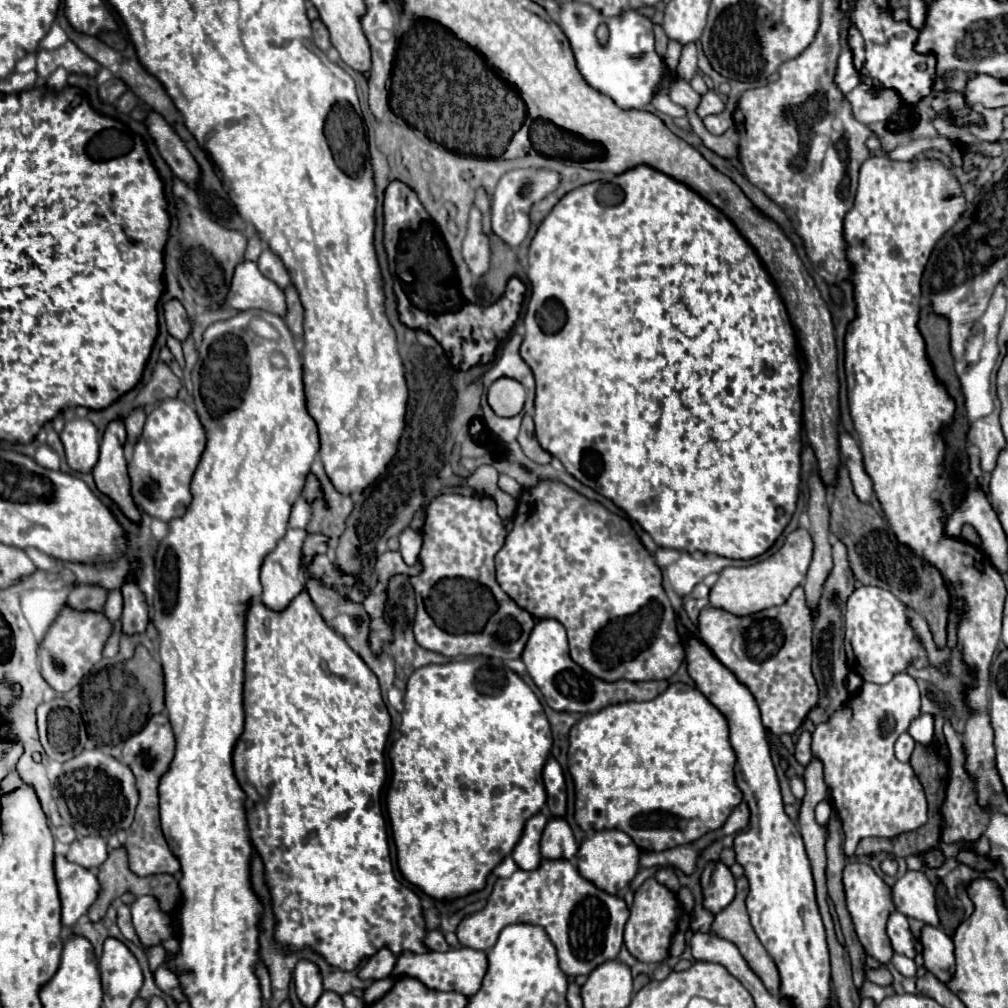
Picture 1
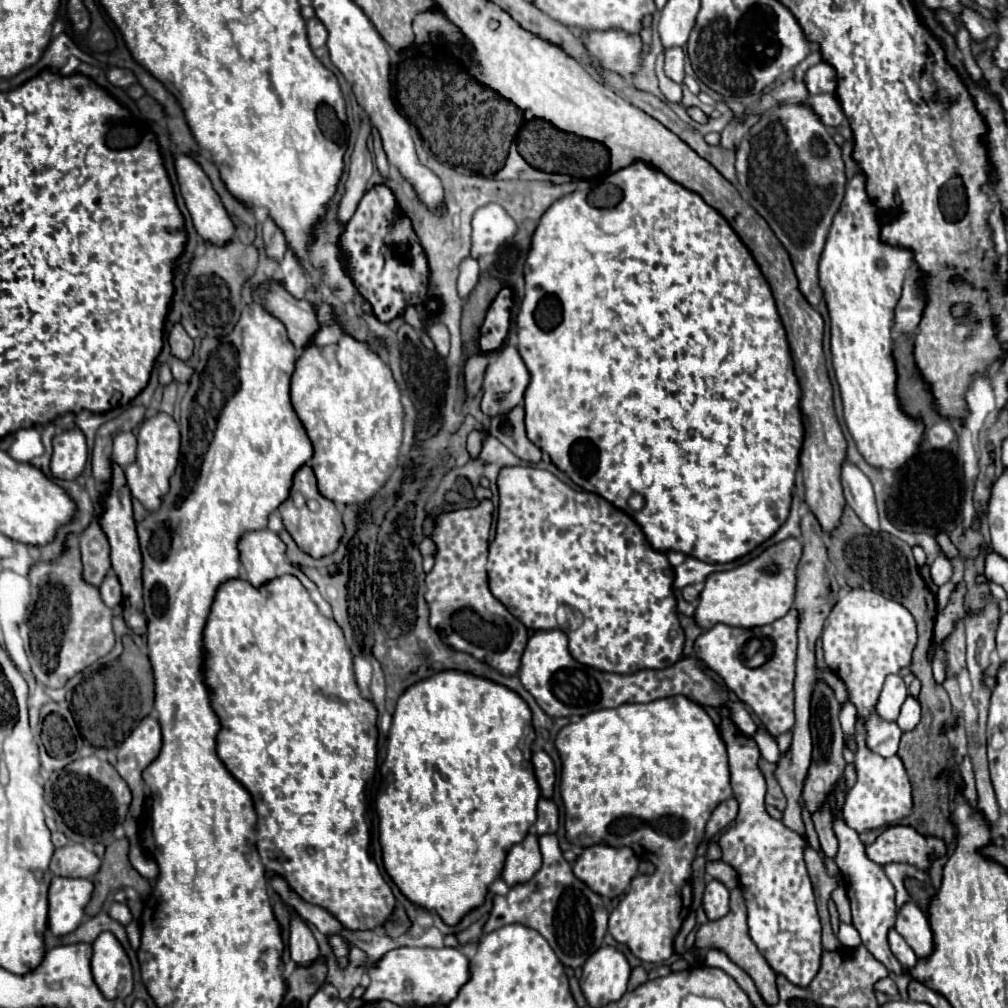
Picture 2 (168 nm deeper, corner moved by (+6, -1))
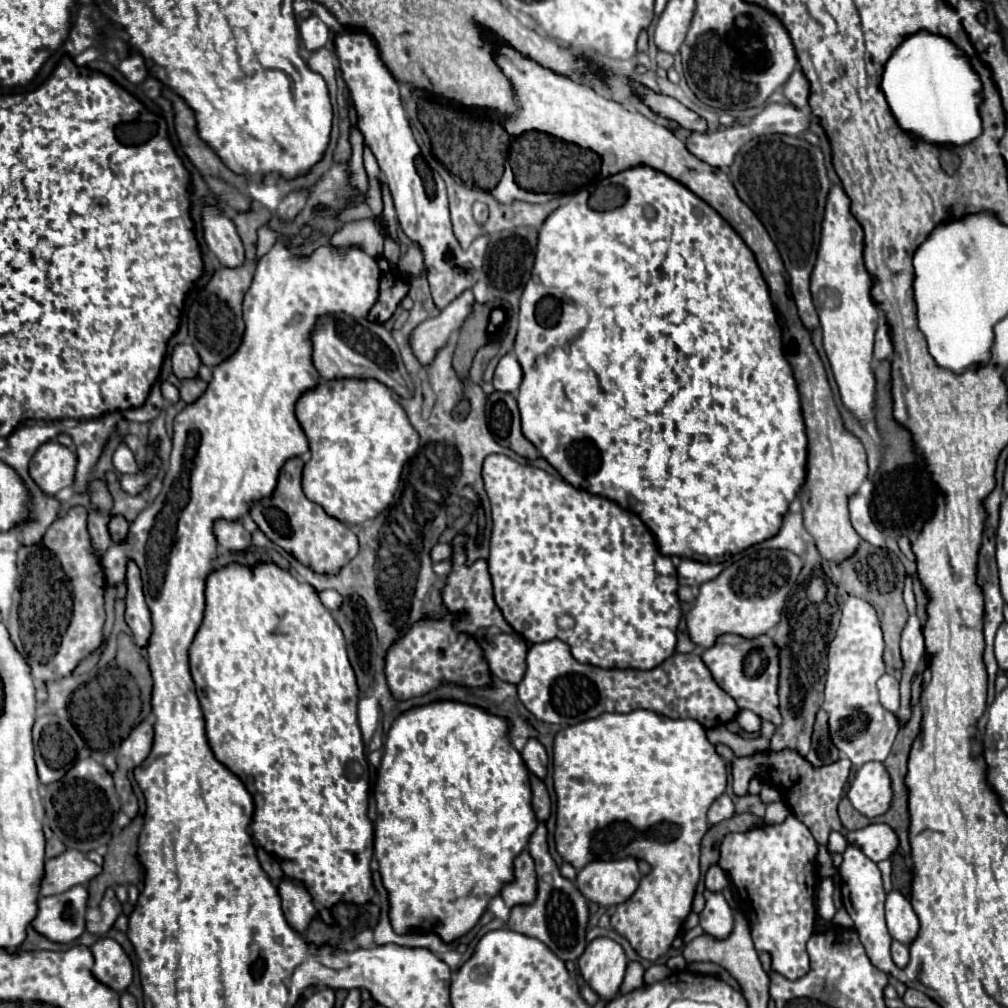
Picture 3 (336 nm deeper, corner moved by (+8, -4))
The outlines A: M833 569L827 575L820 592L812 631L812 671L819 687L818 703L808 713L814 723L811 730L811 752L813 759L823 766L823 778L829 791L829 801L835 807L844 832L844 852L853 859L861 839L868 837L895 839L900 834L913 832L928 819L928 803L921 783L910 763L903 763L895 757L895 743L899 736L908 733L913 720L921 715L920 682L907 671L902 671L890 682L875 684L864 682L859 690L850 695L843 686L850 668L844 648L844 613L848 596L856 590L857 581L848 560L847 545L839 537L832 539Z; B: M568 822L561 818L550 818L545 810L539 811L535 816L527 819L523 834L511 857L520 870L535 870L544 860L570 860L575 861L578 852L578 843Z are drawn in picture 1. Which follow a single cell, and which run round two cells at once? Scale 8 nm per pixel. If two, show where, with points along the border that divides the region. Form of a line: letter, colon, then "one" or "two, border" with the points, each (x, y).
A: two, border (850, 695), (842, 706), (825, 721), (820, 721), (814, 725)
B: two, border (550, 818), (542, 829), (539, 840), (542, 860)

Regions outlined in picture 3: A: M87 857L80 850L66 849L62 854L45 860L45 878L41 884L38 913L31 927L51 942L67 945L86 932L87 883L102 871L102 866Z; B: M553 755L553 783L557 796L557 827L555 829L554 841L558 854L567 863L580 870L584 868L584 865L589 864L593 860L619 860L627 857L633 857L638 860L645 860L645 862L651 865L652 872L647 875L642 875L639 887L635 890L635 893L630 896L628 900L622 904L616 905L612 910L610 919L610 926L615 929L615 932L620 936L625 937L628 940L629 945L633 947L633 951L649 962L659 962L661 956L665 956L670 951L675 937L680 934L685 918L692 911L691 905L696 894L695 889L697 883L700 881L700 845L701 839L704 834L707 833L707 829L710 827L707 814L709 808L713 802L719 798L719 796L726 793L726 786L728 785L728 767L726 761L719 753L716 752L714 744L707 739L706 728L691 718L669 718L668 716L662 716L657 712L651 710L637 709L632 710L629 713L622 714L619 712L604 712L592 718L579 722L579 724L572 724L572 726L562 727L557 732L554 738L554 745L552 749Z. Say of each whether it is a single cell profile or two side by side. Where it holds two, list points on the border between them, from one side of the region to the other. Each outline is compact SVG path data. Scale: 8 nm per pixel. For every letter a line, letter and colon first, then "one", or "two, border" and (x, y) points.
A: two, border (86, 885), (73, 885), (59, 893), (40, 897)
B: one

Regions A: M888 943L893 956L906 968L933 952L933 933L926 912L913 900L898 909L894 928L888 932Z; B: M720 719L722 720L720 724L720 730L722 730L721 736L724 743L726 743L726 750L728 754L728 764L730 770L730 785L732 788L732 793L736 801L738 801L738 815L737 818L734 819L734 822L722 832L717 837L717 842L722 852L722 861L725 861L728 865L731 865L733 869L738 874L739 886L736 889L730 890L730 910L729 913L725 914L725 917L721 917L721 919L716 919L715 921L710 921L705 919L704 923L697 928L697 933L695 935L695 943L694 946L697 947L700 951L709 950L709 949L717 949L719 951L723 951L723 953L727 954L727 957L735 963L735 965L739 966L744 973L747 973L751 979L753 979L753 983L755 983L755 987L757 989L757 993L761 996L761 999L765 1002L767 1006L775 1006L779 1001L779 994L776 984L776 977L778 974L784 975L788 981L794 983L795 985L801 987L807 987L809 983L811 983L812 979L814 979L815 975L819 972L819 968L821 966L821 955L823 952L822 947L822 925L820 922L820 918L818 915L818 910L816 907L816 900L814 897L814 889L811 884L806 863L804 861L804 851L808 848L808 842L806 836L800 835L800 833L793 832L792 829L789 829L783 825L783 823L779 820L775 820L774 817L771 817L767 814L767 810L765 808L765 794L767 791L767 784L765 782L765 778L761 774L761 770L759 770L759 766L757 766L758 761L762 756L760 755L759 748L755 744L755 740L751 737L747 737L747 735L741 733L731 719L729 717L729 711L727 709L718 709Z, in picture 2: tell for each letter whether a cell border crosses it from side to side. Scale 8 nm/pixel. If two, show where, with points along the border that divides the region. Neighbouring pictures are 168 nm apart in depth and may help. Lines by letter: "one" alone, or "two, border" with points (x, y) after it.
A: two, border (894, 927), (894, 930), (918, 958)
B: two, border (738, 888), (742, 894), (746, 909), (748, 934), (766, 962), (778, 973)

